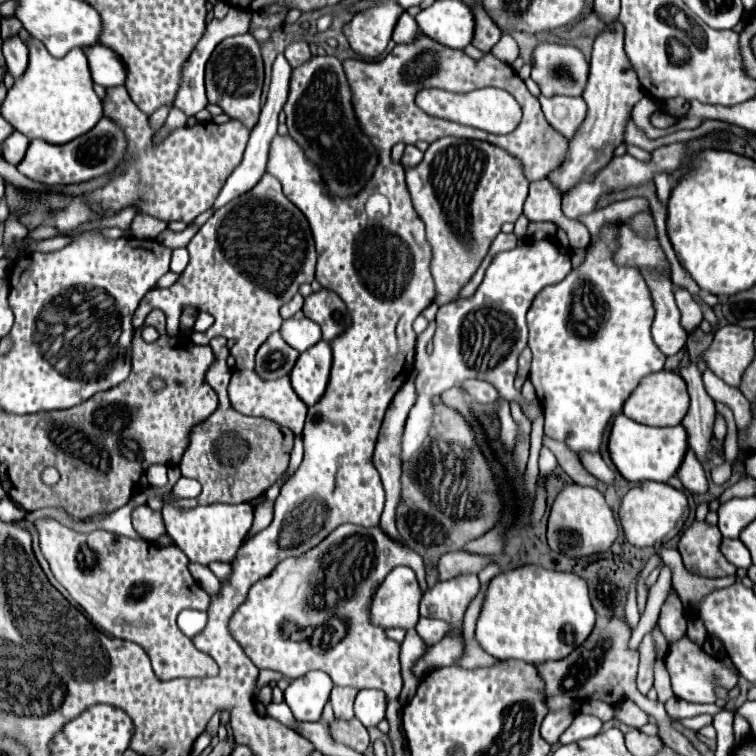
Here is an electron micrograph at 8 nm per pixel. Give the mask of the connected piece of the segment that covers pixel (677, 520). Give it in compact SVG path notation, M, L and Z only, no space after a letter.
M642 482L634 488L630 488L620 504L618 518L624 532L624 538L628 544L636 548L644 546L658 546L672 540L676 534L680 534L684 528L684 522L688 520L688 500L684 492L664 484L664 482Z

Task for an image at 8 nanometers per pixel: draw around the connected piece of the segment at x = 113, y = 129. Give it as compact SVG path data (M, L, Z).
M102 118L90 132L62 146L48 144L44 140L32 140L22 162L16 168L20 174L44 186L70 186L110 174L124 158L124 152L126 152L126 138L122 130L112 120Z

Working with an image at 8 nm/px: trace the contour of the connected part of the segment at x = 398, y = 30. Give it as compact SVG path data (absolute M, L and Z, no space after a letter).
M404 12L404 14L400 16L396 28L394 28L392 40L394 40L396 44L412 44L412 42L418 40L418 36L420 36L420 30L416 28L416 20L414 20L408 12Z

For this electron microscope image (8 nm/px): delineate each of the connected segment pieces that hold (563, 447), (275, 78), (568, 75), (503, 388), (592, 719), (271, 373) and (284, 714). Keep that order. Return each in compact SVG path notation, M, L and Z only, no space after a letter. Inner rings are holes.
M544 434L542 436L542 444L548 450L552 450L552 454L558 460L558 464L575 483L598 488L602 493L607 491L606 486L584 468L577 455L564 442L558 442L558 440L554 440L554 438L550 438L550 436Z
M280 54L280 56L276 58L274 66L272 66L272 84L270 84L270 92L268 92L266 104L264 104L264 108L262 108L260 120L258 120L256 128L254 128L252 134L250 134L250 140L248 140L248 146L246 146L246 152L244 152L244 160L242 160L242 164L230 174L230 178L226 180L226 184L224 184L224 188L220 190L220 194L218 194L218 198L216 198L214 206L212 206L212 210L222 208L222 206L228 204L230 200L234 200L234 198L238 198L240 194L248 192L248 190L254 188L256 182L264 176L264 172L266 172L266 160L268 160L268 148L270 148L270 142L272 142L272 138L276 136L276 128L278 128L278 114L282 112L282 106L284 106L286 100L288 100L290 74L292 74L292 68L290 68L288 60L284 58L284 54Z
M544 42L532 54L532 80L544 96L580 96L588 80L588 62L574 46Z
M532 240L532 242L526 242L524 246L498 254L494 258L494 262L490 264L490 268L486 270L486 276L484 276L482 284L478 286L478 290L474 292L474 296L456 300L456 302L450 302L450 304L444 304L438 308L438 314L436 314L438 328L434 334L434 352L428 356L428 362L418 362L418 366L416 366L418 368L418 376L416 376L418 400L406 420L404 438L402 438L402 460L412 456L412 452L416 452L420 448L420 444L424 442L424 436L428 436L428 428L432 426L432 414L434 414L432 396L440 396L440 392L444 392L452 386L458 386L466 378L486 380L498 390L500 396L504 396L506 400L518 400L522 404L522 394L514 388L514 376L516 376L516 360L518 360L520 352L524 350L526 338L528 338L526 312L528 312L534 296L542 288L564 280L564 276L570 270L572 270L572 264L570 264L570 254L566 248L562 248L560 244L556 246L550 240Z
M578 714L574 718L574 722L570 724L570 728L560 736L560 744L570 744L570 742L578 742L584 738L592 738L602 730L602 722L596 716L588 716L588 714Z
M278 332L270 334L270 338L258 348L256 354L256 374L262 380L276 380L290 374L292 366L296 364L298 352L284 344Z
M282 702L282 704L268 704L266 706L266 714L268 716L272 716L272 718L276 718L278 722L282 722L284 726L288 726L288 728L292 728L292 730L296 730L298 732L298 728L294 726L296 724L296 718L292 716L292 712L290 712L290 708Z

